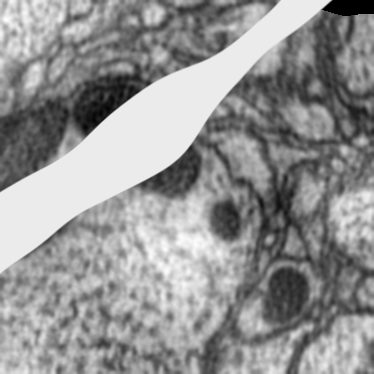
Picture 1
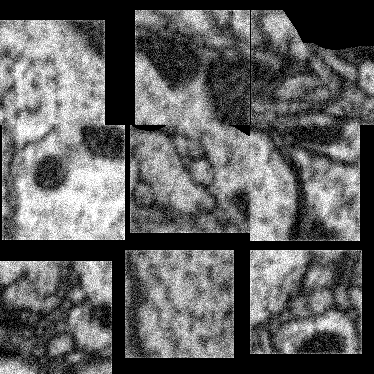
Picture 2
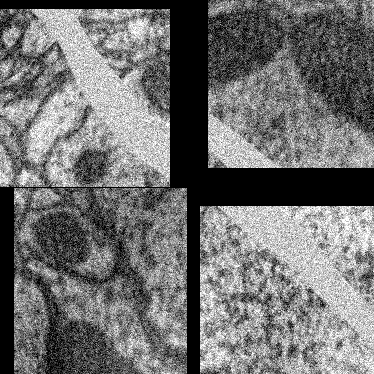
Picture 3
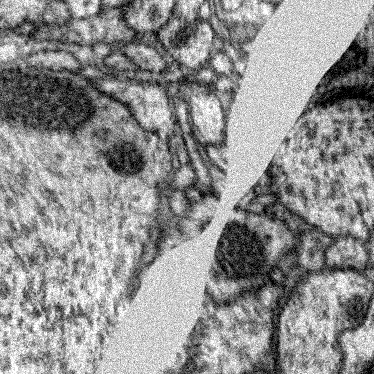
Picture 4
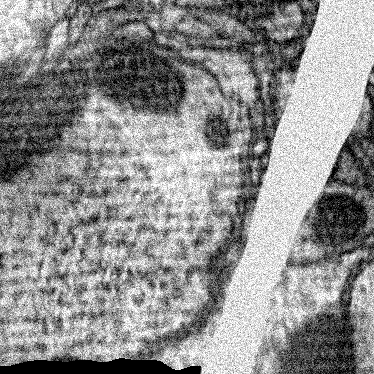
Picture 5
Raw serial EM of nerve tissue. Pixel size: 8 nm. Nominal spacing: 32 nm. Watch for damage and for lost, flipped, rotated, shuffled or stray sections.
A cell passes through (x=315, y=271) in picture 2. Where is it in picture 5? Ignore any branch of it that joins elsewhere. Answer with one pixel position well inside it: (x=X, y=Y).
(x=366, y=150)

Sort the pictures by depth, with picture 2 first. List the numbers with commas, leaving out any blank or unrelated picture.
2, 4, 5, 1, 3

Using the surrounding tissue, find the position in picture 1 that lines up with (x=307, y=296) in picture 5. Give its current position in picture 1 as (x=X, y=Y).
(x=257, y=371)

